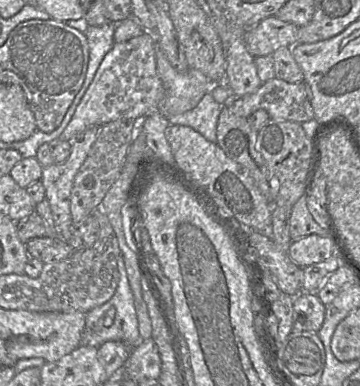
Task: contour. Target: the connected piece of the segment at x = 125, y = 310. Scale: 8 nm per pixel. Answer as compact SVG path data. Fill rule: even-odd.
M121 255L117 258L117 269L119 272L119 281L114 295L104 304L86 313L86 323L80 346L98 348L107 341L121 341L134 348L143 341L138 331L134 296ZM111 309L115 310L113 323L101 330L93 330L95 323L108 314Z

